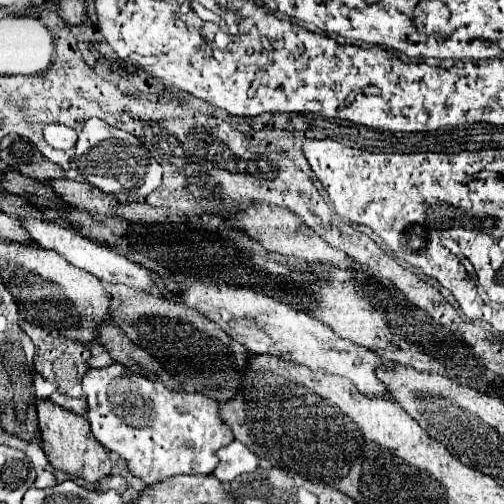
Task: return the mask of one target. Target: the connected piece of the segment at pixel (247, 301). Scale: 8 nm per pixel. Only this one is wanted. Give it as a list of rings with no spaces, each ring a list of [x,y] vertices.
[[[194,283],[188,291],[182,293],[182,299],[188,307],[200,311],[210,321],[218,323],[232,339],[248,347],[248,351],[256,355],[276,355],[300,365],[306,365],[312,371],[324,371],[326,375],[340,375],[350,379],[364,395],[372,397],[390,397],[388,387],[376,379],[376,371],[384,367],[384,371],[392,371],[392,365],[384,365],[374,351],[360,347],[348,339],[340,339],[334,331],[320,323],[316,317],[298,311],[286,303],[280,303],[262,293],[254,293],[246,287],[226,287],[226,285],[210,285],[204,287]]]

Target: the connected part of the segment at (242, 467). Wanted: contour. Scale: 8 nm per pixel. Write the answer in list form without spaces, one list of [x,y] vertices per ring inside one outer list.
[[[232,441],[230,445],[222,447],[216,455],[218,455],[220,463],[214,469],[214,475],[222,483],[232,481],[234,477],[238,477],[242,473],[252,473],[258,467],[258,455],[252,453],[248,447],[244,447],[238,441]]]

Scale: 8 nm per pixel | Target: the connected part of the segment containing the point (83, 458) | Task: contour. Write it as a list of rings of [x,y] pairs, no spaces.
[[[48,399],[38,401],[36,409],[38,409],[38,427],[40,427],[42,451],[46,453],[48,461],[54,469],[76,475],[76,477],[84,479],[86,483],[100,483],[102,479],[106,479],[110,475],[110,469],[112,469],[110,457],[108,457],[106,449],[102,447],[102,443],[98,443],[96,437],[92,435],[90,423],[84,417],[70,413],[70,411],[54,405]]]

